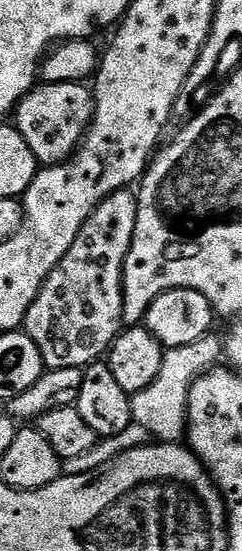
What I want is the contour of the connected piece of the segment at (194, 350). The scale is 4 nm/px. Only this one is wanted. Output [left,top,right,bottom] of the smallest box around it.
[62,333,224,475]

